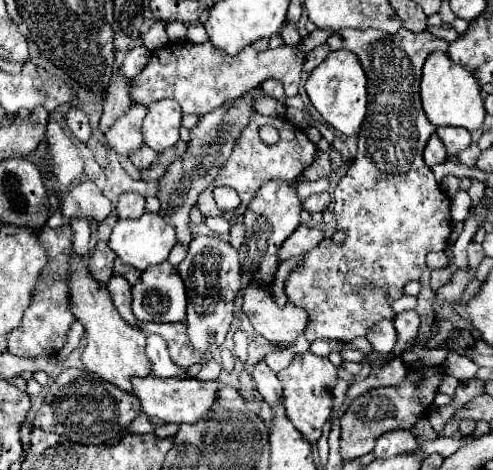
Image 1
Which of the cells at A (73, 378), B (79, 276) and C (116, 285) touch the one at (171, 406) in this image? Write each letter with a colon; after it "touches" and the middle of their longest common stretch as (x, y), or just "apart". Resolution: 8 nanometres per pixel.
A: touches (136, 400)
B: touches (138, 377)
C: apart

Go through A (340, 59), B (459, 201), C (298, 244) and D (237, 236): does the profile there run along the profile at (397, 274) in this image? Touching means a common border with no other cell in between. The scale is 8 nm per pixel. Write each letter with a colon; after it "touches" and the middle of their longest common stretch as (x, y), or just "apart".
A: touches (366, 80)
B: touches (450, 211)
C: touches (313, 247)
D: apart

